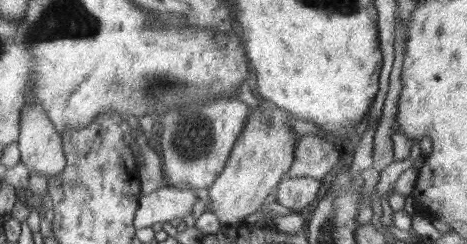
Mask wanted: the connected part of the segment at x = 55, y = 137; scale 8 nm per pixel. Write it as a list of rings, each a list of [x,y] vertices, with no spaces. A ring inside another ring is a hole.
[[[39,103],[27,104],[20,111],[18,149],[20,161],[23,161],[29,171],[38,171],[47,179],[49,176],[57,175],[66,166],[62,137],[45,108]]]

